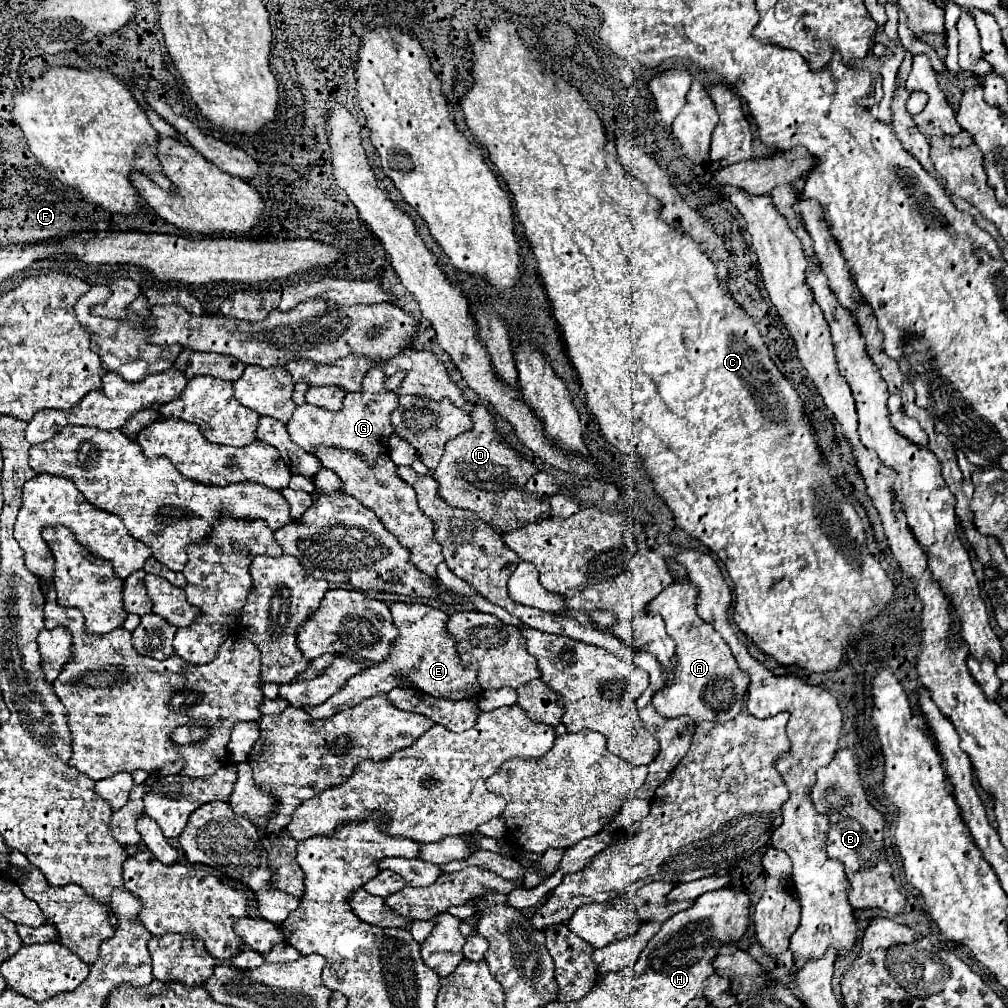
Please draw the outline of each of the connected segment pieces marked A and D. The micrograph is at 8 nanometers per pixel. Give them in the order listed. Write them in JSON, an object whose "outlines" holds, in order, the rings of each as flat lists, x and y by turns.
{"outlines":[[[674,582,648,604,652,614,660,614,664,618,668,634,676,640,676,676,672,686,654,696,654,708,664,718,688,716,694,722,728,722,728,714,736,716,742,708,748,676,738,668,722,636,696,614,696,594,698,592,690,582]],[[474,406,470,418,474,422,472,430,452,438,446,444,444,456,434,470,434,480,440,484,440,498,452,508,476,512,500,534,550,516,548,500,544,502,540,498,522,494,524,482,536,474,536,468,500,440,500,436,494,432,494,420,484,406]]]}

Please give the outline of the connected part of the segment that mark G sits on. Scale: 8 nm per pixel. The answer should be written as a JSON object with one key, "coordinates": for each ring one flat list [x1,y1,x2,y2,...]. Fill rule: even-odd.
{"coordinates":[[374,368,364,378,360,392,346,394,344,408,340,412,334,414,312,404,302,404,296,406,286,428,292,442,296,442,300,448,304,448,310,454,314,454,314,450,322,446,340,448,340,450,356,452,362,460,374,464,374,460,380,458,382,448,388,448,388,434,394,432,390,424,390,414,396,408,398,408,398,396,384,388,384,374,378,368]]}

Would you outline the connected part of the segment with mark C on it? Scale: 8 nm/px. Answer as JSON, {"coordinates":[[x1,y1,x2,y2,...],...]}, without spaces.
{"coordinates":[[494,20,486,36,480,36,472,46,472,62,474,86,466,92,462,100,466,124,480,142,480,146,486,146,490,162,498,168,502,180,512,192,516,214,520,216,520,222,524,224,524,234,530,240,538,258,538,270,544,280,546,294,552,302,554,318,562,328,568,356,572,358,572,364,580,376,580,386,586,394,588,410,598,420,602,436,620,452,636,454,642,458,644,472,650,478,656,494,672,510,674,522,686,534,716,552,718,558,724,562,734,582,736,604,732,620,738,624,738,628,778,664,798,664,812,672,836,670,844,662,846,646,862,634,862,624,866,620,872,620,894,598,894,584,882,570,880,562,872,554,868,554,864,526,854,506,846,502,846,498,840,494,840,488,834,478,830,478,824,468,818,468,820,450,810,430,810,422,806,422,804,418,804,406,796,390,788,384,788,380,770,360,768,348,760,338,752,318,732,300,728,292,720,288,716,266,710,262,710,258,690,236,676,232,658,218,660,202,646,192,646,186,642,182,638,182,624,170,616,156,606,152,606,134,598,114,590,108,590,104,576,88,572,88,566,80,558,78,552,70,546,70,538,60,530,56,530,48,524,48,524,42,518,36,518,26,508,20]]}

